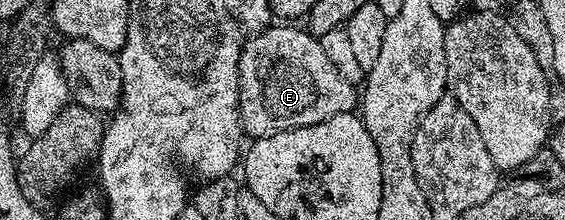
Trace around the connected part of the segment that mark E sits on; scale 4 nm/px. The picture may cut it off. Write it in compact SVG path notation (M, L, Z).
M271 24L266 29L254 35L253 38L244 44L244 48L240 52L240 64L238 65L238 111L242 114L242 128L243 131L251 139L267 138L276 132L284 132L292 128L304 128L312 124L320 124L324 120L332 120L332 116L340 116L341 114L349 114L359 105L360 94L356 89L355 83L344 80L344 76L340 76L340 72L336 72L336 67L332 64L332 60L328 60L328 56L324 53L321 41L315 38L309 30L299 28L294 24Z

